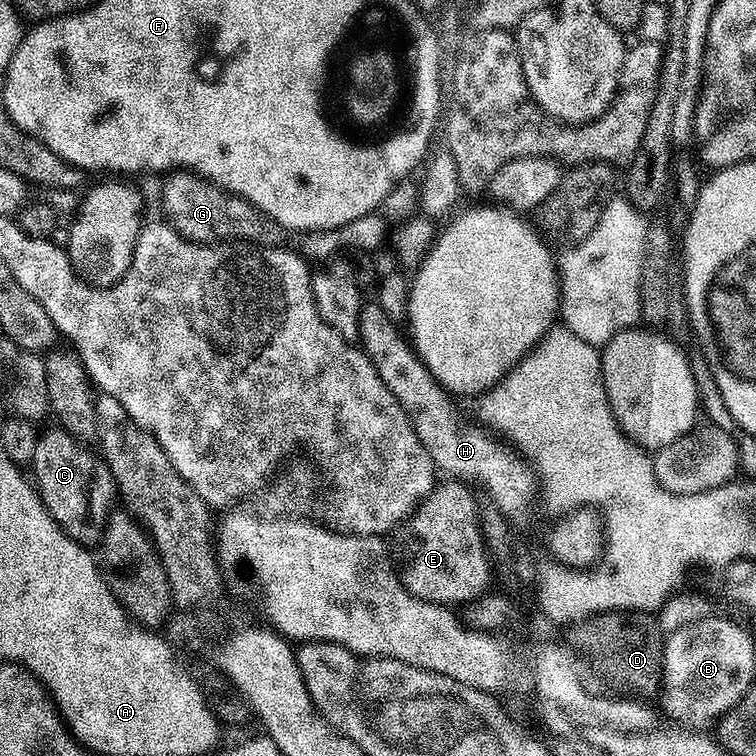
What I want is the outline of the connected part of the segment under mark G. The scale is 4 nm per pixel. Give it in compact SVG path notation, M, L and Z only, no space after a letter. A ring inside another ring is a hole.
M183 170L173 171L163 177L164 185L160 188L160 204L164 207L163 219L172 225L179 236L185 236L187 240L193 240L196 244L215 244L217 242L243 242L245 244L259 244L261 246L276 246L281 243L282 229L274 218L262 214L250 202L246 202L240 196L227 192L225 188L204 180L194 172Z

